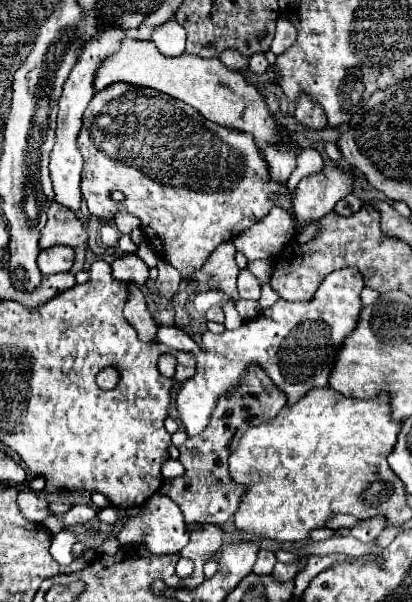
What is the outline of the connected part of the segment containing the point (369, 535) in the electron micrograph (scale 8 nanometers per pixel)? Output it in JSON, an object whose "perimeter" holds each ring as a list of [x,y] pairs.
{"perimeter":[[[372,517],[372,519],[366,519],[366,521],[358,521],[358,525],[350,529],[350,533],[360,541],[370,543],[382,533],[386,523],[388,523],[386,517]]]}

